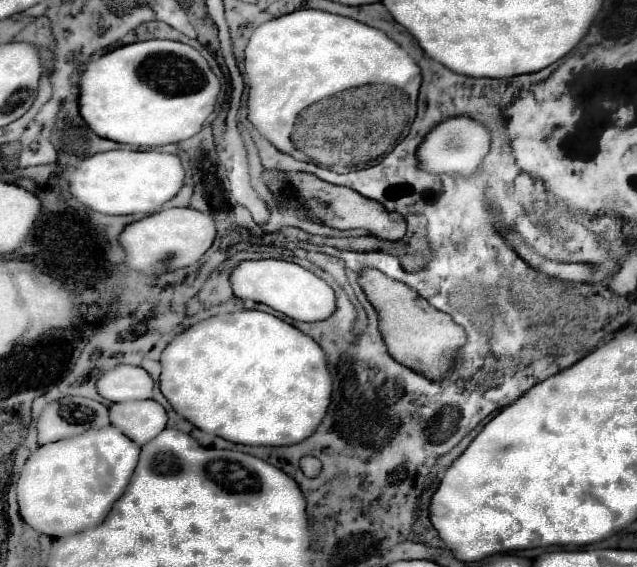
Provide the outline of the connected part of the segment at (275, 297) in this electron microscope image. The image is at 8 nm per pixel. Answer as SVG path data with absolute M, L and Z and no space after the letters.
M244 260L232 272L232 290L242 300L262 302L292 320L320 322L336 312L334 290L314 272L286 260Z

